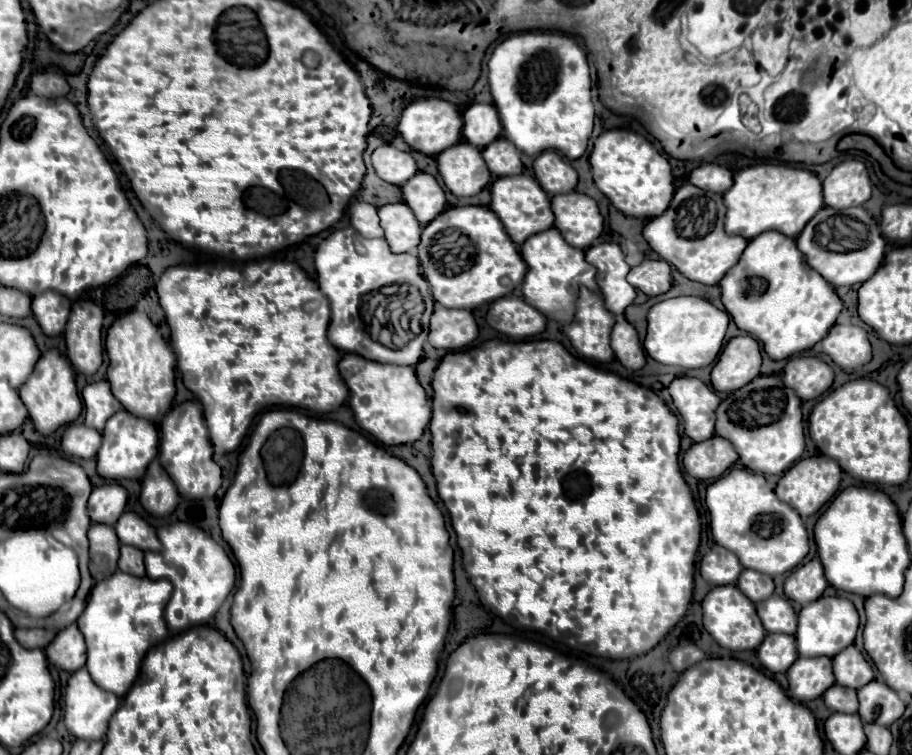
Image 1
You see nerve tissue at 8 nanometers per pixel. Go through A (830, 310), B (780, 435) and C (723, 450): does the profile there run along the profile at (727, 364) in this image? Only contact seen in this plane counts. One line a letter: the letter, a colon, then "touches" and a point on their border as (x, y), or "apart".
A: touches (753, 338)
B: touches (744, 384)
C: apart

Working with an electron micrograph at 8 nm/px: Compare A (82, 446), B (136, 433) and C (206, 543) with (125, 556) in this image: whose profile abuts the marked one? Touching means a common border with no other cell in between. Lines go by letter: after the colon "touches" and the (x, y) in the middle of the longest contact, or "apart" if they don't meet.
A: apart
B: apart
C: touches (143, 563)

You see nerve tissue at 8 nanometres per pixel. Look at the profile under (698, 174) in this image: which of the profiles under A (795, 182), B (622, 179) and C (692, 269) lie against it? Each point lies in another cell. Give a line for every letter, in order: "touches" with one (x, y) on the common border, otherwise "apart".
A: touches (731, 185)
B: apart
C: touches (702, 188)

